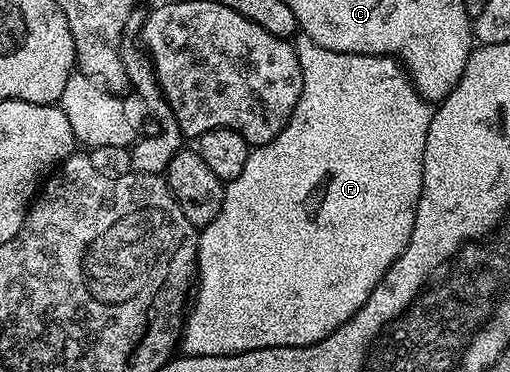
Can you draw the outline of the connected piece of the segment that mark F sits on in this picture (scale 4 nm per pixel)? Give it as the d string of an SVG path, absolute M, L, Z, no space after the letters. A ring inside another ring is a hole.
M302 35L293 42L302 68L302 94L290 116L290 122L268 143L251 148L248 163L236 179L225 182L226 194L220 215L212 223L201 226L198 234L198 267L196 292L184 317L180 349L185 356L232 355L253 349L279 349L297 345L316 345L332 331L336 331L358 308L370 298L370 293L382 281L392 263L408 247L414 230L416 207L422 194L424 175L424 143L432 116L431 102L425 101L410 74L393 57L373 57L367 53L337 53L320 47L308 36Z

